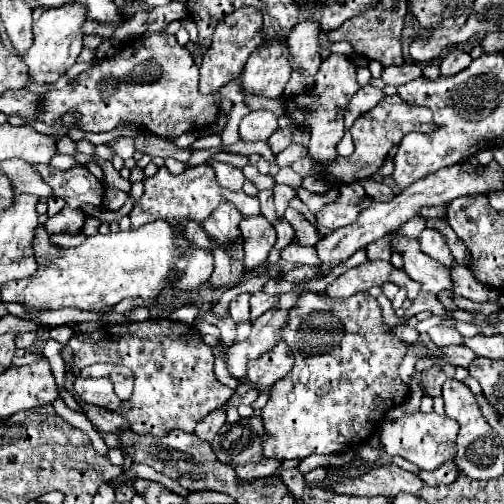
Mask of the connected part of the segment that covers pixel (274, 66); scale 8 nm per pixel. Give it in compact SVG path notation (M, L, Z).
M271 43L267 47L259 47L247 59L245 69L239 77L241 91L243 95L281 97L289 75L289 47L281 43Z

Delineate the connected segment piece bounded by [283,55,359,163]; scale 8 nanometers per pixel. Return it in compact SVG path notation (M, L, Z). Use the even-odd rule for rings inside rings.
M329 55L317 75L315 75L315 87L311 87L307 93L283 97L285 99L285 113L297 127L305 127L311 133L309 139L309 155L317 163L333 161L337 157L337 143L343 139L345 125L343 125L343 113L349 103L349 99L359 91L357 77L355 77L355 65L347 55Z

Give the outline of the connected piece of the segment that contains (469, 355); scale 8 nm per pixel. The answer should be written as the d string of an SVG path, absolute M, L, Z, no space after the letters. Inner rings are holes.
M445 347L443 349L443 359L451 365L461 365L461 367L469 367L469 363L475 359L477 355L473 355L473 351L469 347Z

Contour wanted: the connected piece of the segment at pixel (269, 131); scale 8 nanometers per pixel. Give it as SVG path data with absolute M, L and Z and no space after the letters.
M251 111L241 119L239 135L243 141L267 141L277 129L277 117L271 111Z

